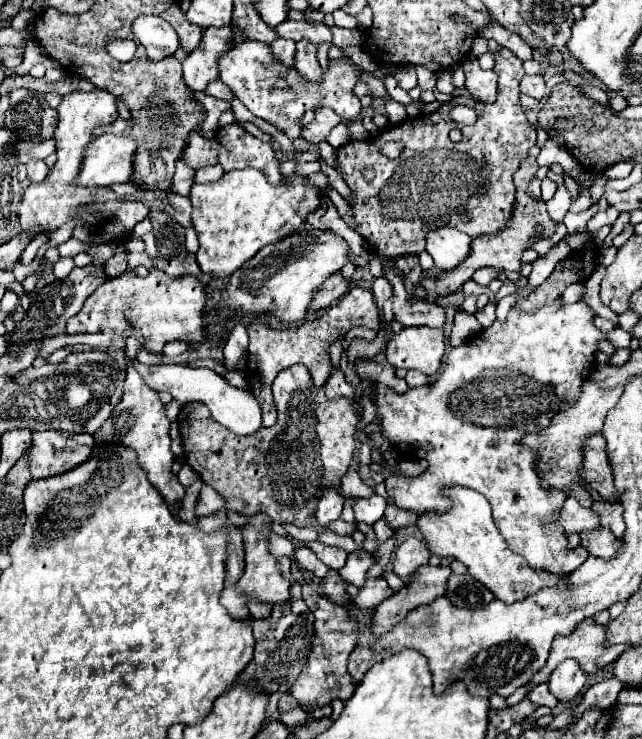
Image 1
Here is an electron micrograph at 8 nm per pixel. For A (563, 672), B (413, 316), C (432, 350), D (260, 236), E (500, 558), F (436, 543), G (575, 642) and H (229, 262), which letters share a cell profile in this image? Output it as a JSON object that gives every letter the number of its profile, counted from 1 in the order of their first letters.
{"A":1,"B":2,"C":3,"D":4,"E":5,"F":5,"G":6,"H":4}

